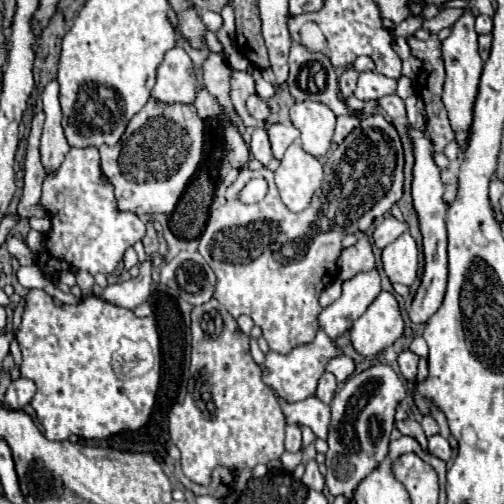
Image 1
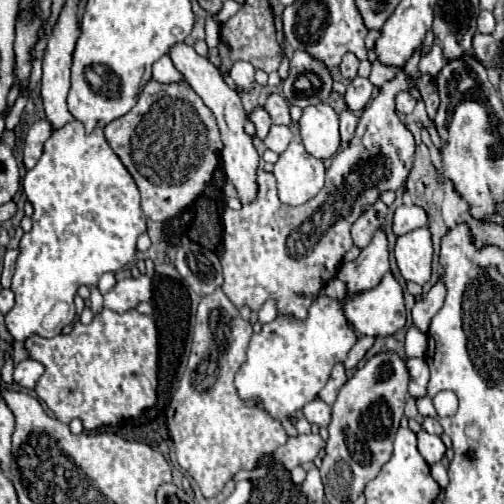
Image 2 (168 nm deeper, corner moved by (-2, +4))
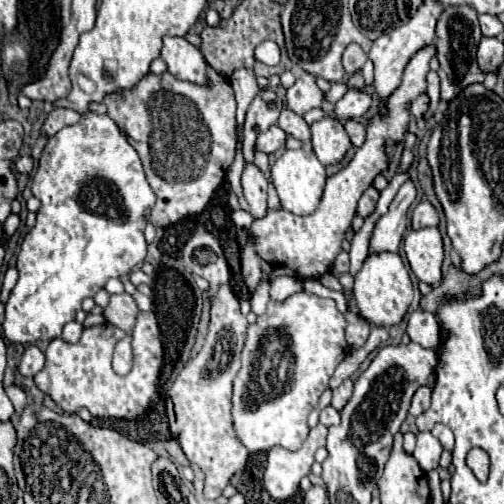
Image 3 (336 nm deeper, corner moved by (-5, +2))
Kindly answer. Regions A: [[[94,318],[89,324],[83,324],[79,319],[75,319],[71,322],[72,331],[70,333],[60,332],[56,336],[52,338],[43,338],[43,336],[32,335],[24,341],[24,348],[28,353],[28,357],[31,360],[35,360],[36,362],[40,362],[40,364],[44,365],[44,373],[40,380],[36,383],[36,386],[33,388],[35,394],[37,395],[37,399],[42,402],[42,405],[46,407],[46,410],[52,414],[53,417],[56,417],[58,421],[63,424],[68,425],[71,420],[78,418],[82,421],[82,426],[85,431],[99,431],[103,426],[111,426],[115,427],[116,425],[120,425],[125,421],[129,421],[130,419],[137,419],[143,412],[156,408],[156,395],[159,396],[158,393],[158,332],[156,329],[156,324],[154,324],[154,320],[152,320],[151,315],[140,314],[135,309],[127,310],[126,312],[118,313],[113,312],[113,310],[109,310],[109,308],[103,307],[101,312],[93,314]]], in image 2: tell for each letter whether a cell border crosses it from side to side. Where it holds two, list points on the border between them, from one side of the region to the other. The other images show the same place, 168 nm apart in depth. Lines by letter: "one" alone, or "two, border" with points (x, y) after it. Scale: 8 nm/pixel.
A: one

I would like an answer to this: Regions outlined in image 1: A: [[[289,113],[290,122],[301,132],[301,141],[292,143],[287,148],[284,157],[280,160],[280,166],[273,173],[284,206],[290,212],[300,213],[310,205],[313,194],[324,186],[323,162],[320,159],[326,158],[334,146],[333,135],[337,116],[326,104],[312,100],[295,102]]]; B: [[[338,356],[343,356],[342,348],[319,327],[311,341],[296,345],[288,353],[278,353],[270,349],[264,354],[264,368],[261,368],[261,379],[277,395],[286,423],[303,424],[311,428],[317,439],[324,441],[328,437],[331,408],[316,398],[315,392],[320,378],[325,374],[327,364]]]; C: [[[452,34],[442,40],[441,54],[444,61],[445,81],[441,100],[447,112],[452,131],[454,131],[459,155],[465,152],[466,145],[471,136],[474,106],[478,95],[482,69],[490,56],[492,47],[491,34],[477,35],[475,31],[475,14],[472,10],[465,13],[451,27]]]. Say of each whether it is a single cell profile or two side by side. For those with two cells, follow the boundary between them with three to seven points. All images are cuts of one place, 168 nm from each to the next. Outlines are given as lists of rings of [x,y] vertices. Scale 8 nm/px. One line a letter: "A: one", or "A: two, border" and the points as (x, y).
A: two, border (300, 142), (300, 145), (308, 153), (319, 159)
B: two, border (314, 396), (312, 395), (294, 402), (289, 402), (279, 396), (277, 397)
C: two, border (478, 35), (476, 38), (478, 53), (484, 63)

